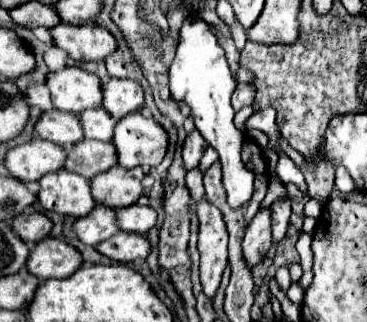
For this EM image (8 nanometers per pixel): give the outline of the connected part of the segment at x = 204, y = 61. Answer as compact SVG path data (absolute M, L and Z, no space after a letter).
M184 24L180 30L180 44L176 48L176 56L170 64L170 92L176 104L184 104L188 108L188 114L192 116L196 130L220 154L224 172L222 180L228 194L228 204L232 208L238 208L252 198L254 174L244 166L240 158L244 134L234 126L236 112L230 106L230 96L234 88L236 82L232 80L224 50L218 44L212 30L208 26Z

